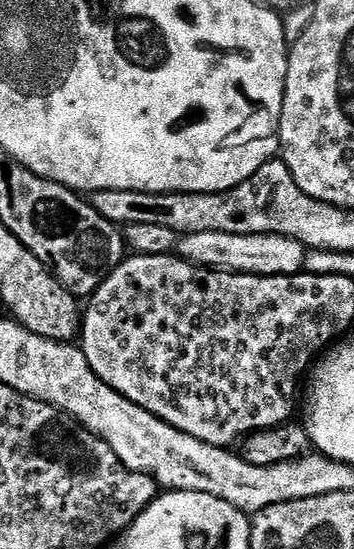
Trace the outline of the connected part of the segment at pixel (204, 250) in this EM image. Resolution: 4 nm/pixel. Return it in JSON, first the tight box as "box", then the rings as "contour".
{"box":[177,232,307,276],"contour":[[[200,232],[185,235],[179,241],[177,253],[192,264],[206,266],[210,270],[226,270],[230,274],[259,274],[260,276],[280,276],[281,274],[301,274],[306,264],[307,247],[288,236],[275,234],[233,234],[232,232]]]}

